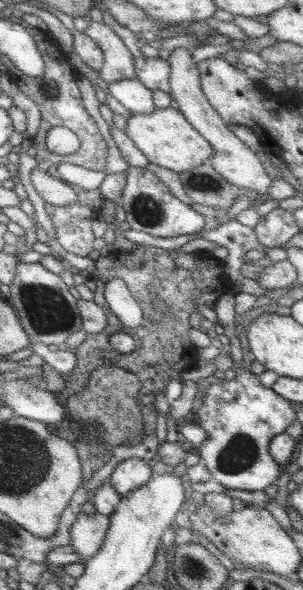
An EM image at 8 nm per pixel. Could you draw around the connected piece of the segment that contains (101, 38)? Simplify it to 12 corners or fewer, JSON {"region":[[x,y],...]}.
{"region":[[92,21],[83,32],[103,52],[99,82],[135,79],[134,57],[115,31]]}

